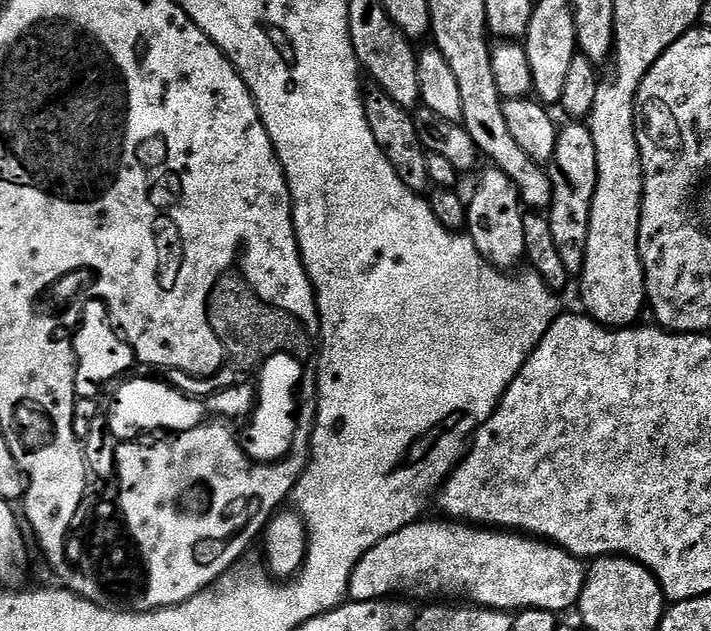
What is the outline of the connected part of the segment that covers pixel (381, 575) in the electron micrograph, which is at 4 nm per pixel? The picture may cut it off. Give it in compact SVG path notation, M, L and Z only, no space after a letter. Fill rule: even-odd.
M421 518L414 524L408 524L402 530L390 534L390 538L382 538L365 554L354 566L348 583L348 596L353 601L357 600L382 600L385 598L411 598L416 602L436 602L439 596L445 596L448 602L467 602L472 606L481 608L494 608L497 610L523 610L525 608L537 608L538 610L550 610L557 614L563 614L567 608L575 609L584 589L584 577L586 568L577 557L557 548L555 544L549 544L539 538L533 538L527 534L521 534L515 530L497 530L487 526L473 526L467 522L457 522L451 518L439 518L440 520L428 520Z

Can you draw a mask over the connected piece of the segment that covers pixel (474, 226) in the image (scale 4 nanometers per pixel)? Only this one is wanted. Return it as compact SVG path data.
M495 166L487 168L488 170L481 174L478 180L478 186L475 188L471 198L467 199L465 229L485 263L491 265L492 268L499 268L508 272L515 269L518 266L516 264L520 260L522 262L526 254L524 230L525 217L524 214L522 214L521 199L513 181L508 179L506 175Z

